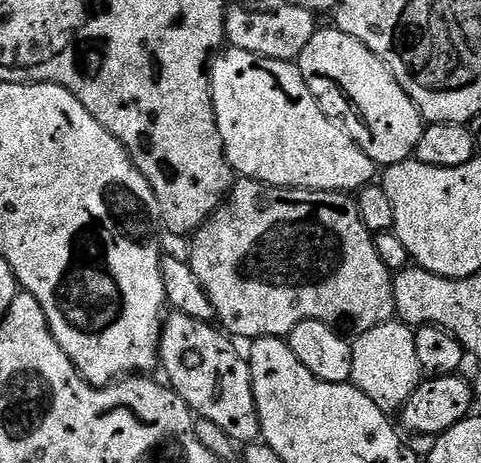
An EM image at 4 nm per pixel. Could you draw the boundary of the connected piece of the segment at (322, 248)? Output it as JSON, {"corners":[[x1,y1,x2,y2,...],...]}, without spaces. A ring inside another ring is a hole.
{"corners":[[238,179,225,203,206,219,202,228,193,233,191,243,193,249,190,250,189,256,187,255,187,262,192,266,195,278,199,278,207,298,211,298,216,319,218,321,221,319,220,327,230,337,246,336,246,341,249,342,258,340,261,336,285,338,291,330,295,330,295,326,299,326,299,322,304,320,318,320,324,324,337,326,345,316,344,335,356,338,367,334,367,330,375,330,375,326,394,319,393,276,387,270,387,266,383,266,379,250,375,250,374,233,369,232,367,226,363,226,363,218,357,209,356,199,350,198,344,192,312,192,309,188,271,188,257,180]]}

